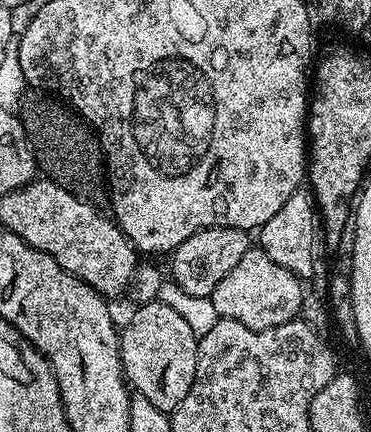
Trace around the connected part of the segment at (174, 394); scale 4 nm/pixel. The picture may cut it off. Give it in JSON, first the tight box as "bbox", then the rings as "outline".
{"bbox":[118,299,199,414],"outline":[[[159,299],[139,303],[134,309],[130,321],[120,328],[118,349],[122,355],[122,371],[134,392],[144,394],[148,402],[155,404],[156,410],[169,414],[188,398],[188,390],[192,390],[198,365],[199,337],[172,306]]]}

